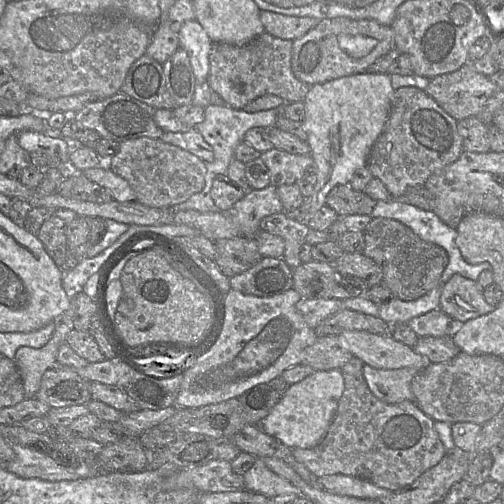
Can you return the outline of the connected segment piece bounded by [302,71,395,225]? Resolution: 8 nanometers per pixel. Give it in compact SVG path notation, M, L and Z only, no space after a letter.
M361 72L349 76L343 76L324 83L310 86L303 100L305 115L302 128L306 132L311 150L311 156L318 169L318 180L312 195L305 198L308 202L308 214L305 223L325 205L328 193L337 185L349 185L356 170L367 166L367 161L372 147L383 132L389 119L392 99L395 90L391 85L391 77L388 73Z

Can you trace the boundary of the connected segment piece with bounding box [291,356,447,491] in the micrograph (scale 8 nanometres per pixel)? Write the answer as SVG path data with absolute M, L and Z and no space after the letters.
M353 356L341 367L344 392L323 440L314 448L291 448L292 453L316 477L343 474L397 491L438 464L447 452L434 428L434 420L413 401L390 404L372 394L363 377L363 365Z

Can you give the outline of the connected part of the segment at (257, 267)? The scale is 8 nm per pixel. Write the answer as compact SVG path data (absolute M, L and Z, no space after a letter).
M262 257L248 270L230 277L229 284L244 294L269 297L293 288L292 270L283 258Z

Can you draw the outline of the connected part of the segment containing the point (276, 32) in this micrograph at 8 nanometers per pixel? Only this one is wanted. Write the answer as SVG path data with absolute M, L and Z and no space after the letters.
M260 10L259 16L266 32L280 39L292 41L305 35L319 21L308 16L290 16L267 10Z

